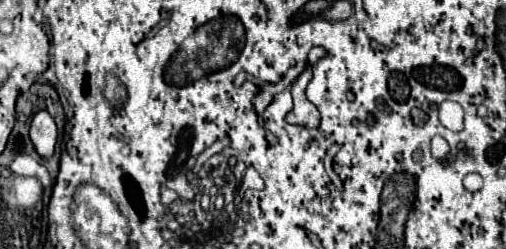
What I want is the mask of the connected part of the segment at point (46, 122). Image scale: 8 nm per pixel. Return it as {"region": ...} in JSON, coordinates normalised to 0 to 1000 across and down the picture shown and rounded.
{"region":[[[79,442],[75,458],[67,458],[63,498],[59,498],[59,562],[71,610],[79,627],[103,627],[111,554],[115,554],[115,530],[111,530],[111,498],[103,466],[91,442]]]}

